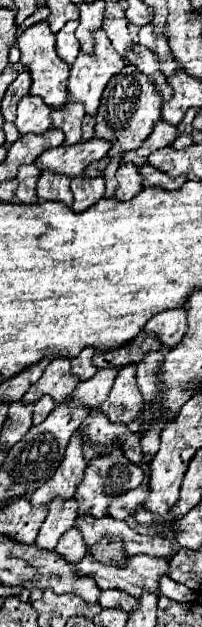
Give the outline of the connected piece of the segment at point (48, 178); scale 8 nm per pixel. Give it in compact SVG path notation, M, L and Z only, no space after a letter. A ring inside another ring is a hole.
M43 172L39 182L37 182L37 196L41 200L57 200L67 206L73 204L73 194L69 188L71 178L69 176L59 176L53 172Z

